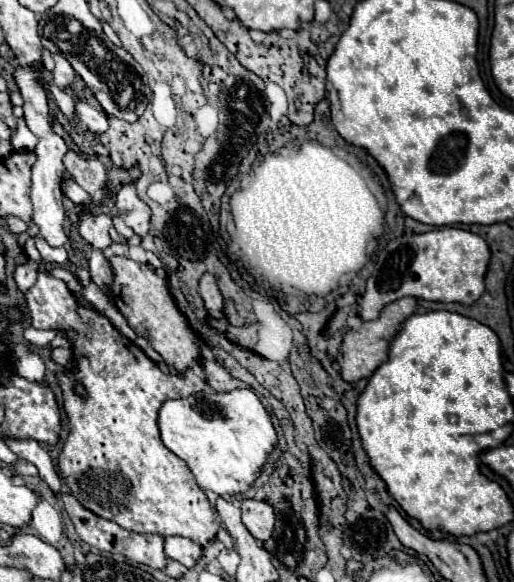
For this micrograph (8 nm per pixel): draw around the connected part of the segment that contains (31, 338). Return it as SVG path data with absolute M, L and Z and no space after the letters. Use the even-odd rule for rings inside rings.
M28 328L24 331L25 339L36 346L46 346L56 336L56 330L38 330L34 328Z

